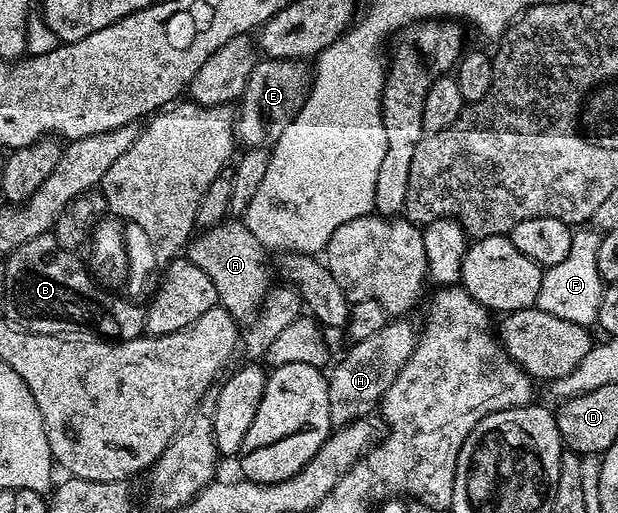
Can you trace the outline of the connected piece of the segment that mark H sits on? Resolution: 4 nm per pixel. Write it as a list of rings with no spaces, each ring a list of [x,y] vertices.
[[[392,318],[386,326],[382,326],[382,330],[370,334],[370,338],[362,338],[347,345],[348,353],[336,365],[333,363],[332,372],[327,373],[333,429],[345,428],[353,420],[371,417],[379,409],[380,399],[394,378],[398,378],[402,366],[416,349],[417,339],[417,325],[415,328],[408,318]]]

